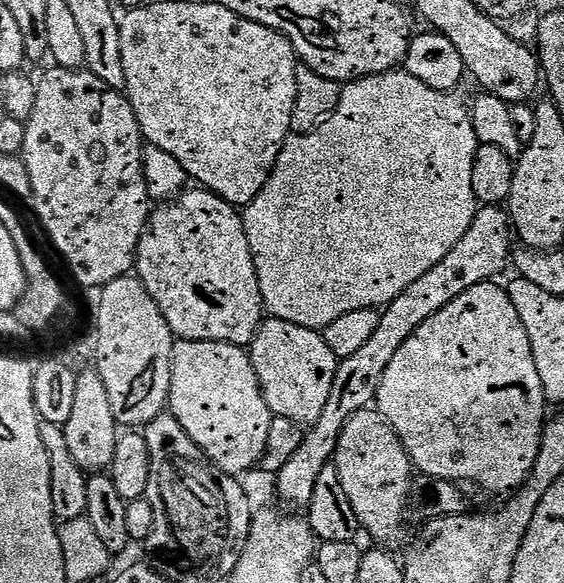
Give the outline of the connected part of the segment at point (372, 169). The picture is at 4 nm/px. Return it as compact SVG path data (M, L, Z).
M403 68L366 76L347 83L341 89L340 103L330 120L309 134L292 134L285 140L276 167L266 180L262 192L258 192L258 196L242 214L246 240L250 240L250 252L258 272L264 309L271 317L322 332L332 321L338 320L338 316L346 316L346 312L389 306L395 298L402 296L402 292L406 292L406 288L410 288L410 284L414 284L414 280L426 276L434 264L441 262L450 248L462 240L462 236L466 236L466 228L474 224L478 209L474 196L474 156L481 144L476 139L469 103L463 102L458 95L456 92L430 88L430 84L422 84L422 80L410 76Z

